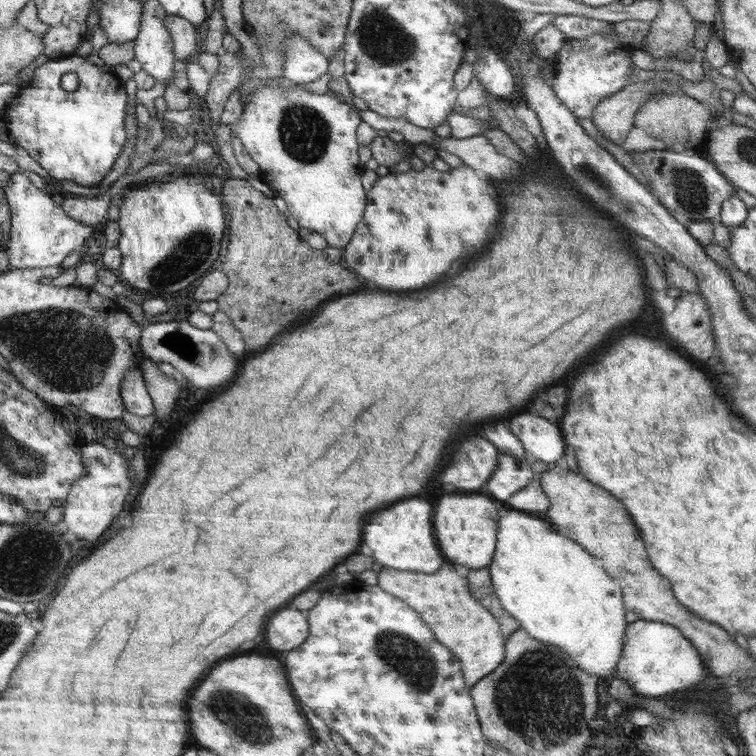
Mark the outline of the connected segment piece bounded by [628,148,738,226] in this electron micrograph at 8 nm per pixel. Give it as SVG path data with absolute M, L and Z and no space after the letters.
M671 148L632 150L628 153L632 155L634 164L650 180L657 199L685 226L693 220L704 220L704 218L714 220L718 214L721 214L725 200L737 192L738 188L730 183L716 165L696 153L678 152Z

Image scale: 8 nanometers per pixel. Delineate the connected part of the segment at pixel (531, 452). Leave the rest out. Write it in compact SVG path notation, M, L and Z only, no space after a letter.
M523 410L512 414L507 419L510 431L514 433L526 451L529 462L542 460L549 467L560 463L564 456L564 438L560 428L553 422L536 414Z

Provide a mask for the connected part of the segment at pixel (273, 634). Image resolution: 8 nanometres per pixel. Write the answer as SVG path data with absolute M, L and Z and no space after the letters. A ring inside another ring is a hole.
M284 608L270 620L266 642L276 650L294 650L309 638L309 617L301 609Z

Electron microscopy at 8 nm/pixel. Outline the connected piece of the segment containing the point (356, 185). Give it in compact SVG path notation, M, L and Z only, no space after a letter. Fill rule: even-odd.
M288 81L260 86L249 95L250 102L244 106L242 118L238 119L238 123L230 123L230 130L240 138L244 150L260 166L258 175L261 180L268 184L275 195L285 200L290 218L298 226L324 236L330 246L344 249L364 218L367 197L360 181L364 168L358 156L361 143L357 139L357 128L362 122L358 109L341 97L331 93L312 94L302 85Z

